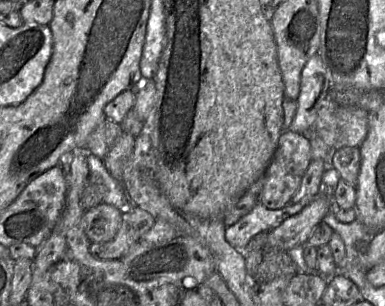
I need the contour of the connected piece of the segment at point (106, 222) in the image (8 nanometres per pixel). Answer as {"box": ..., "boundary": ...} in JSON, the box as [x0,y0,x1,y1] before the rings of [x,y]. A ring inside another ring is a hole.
{"box":[81,202,123,243],"boundary":[[[101,202],[84,211],[81,226],[91,243],[114,238],[123,222],[123,211]]]}

